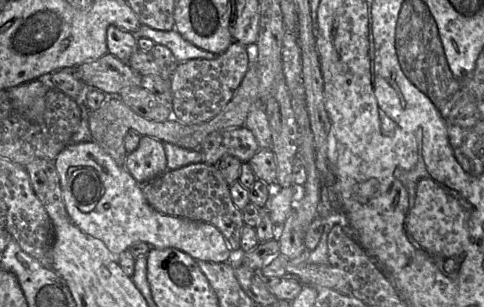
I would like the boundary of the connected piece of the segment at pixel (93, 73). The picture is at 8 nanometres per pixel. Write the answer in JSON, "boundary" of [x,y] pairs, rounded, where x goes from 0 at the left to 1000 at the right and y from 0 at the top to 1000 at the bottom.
{"boundary":[[[221,173],[219,179],[211,182],[200,195],[171,205],[155,221],[130,221],[130,225],[151,225],[147,228],[147,235],[153,241],[153,248],[165,257],[178,280],[200,287],[219,306],[236,306],[236,303],[246,306],[262,287],[291,283],[289,274],[291,274],[293,244],[289,244],[285,235],[275,228],[264,212],[264,205],[252,202],[248,192],[244,192],[240,182],[227,173]]]}

